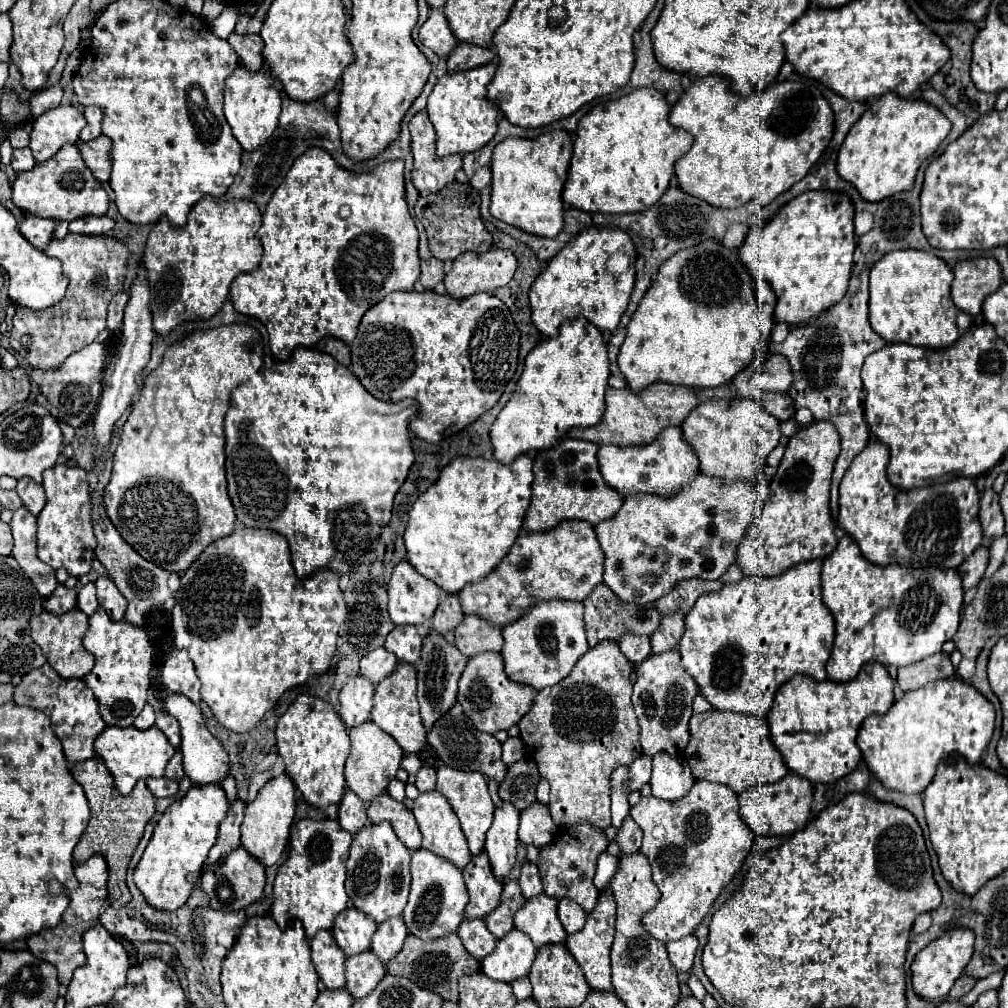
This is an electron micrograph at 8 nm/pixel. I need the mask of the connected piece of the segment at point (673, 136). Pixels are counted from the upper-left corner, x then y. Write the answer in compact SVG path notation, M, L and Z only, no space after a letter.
M636 88L630 94L594 106L578 122L568 180L562 200L578 210L630 214L652 208L666 192L674 164L692 146L692 136L668 122L670 106L662 92Z

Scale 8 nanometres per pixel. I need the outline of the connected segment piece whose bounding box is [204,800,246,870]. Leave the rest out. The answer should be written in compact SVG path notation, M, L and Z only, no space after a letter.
M236 800L228 808L228 816L220 824L218 840L212 846L212 850L210 850L210 854L204 862L204 870L218 864L218 862L222 862L232 850L236 850L240 846L240 824L244 820L244 808L246 808L246 804L242 800Z

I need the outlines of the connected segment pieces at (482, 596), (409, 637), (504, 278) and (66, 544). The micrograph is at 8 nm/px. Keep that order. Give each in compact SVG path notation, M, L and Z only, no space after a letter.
M582 520L562 522L548 532L520 532L510 554L502 560L494 572L490 572L482 582L466 586L458 600L466 616L474 614L494 626L502 628L518 620L526 608L536 606L540 600L574 600L584 602L592 588L602 582L604 552L600 550L594 528Z
M396 626L388 638L384 648L388 652L392 652L398 662L406 662L406 664L416 664L416 660L420 658L420 648L422 648L422 638L418 636L414 626Z
M492 248L484 254L464 252L452 262L452 270L446 274L444 284L446 284L448 294L454 300L462 300L462 298L468 298L468 296L478 294L478 292L490 292L492 294L496 288L502 288L512 280L514 270L516 270L516 256L510 250Z
M56 464L44 472L46 506L38 516L38 556L54 570L64 568L68 574L80 578L90 572L94 558L96 536L90 520L90 490L86 472L74 464Z

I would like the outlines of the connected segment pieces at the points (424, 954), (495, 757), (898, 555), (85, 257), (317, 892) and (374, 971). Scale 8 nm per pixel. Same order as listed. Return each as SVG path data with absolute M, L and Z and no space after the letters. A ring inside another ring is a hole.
M448 934L444 938L426 940L426 942L416 936L408 936L400 954L396 954L388 962L386 968L394 976L406 976L408 980L416 982L420 988L426 988L426 990L440 994L444 1000L458 1002L458 978L464 974L480 972L480 962L466 952L458 934Z
M456 702L454 708L444 714L444 718L440 718L440 722L436 722L436 726L428 732L428 744L438 752L440 760L446 766L452 766L456 770L470 770L470 772L480 772L488 778L494 778L496 782L502 782L506 776L506 764L502 762L500 754L502 754L502 746L500 742L490 736L480 732L478 728L474 728L468 718L462 714L462 706Z
M872 440L846 470L840 482L840 510L838 510L838 528L842 528L852 540L858 542L860 552L866 560L876 566L914 566L914 568L940 568L950 570L958 568L980 544L982 528L978 522L978 500L980 492L974 486L972 478L956 478L948 484L934 484L916 490L900 490L890 484L886 476L890 452L878 440Z
M66 234L62 240L52 240L46 250L62 262L64 274L70 278L64 300L46 310L24 310L16 308L12 318L10 346L26 358L34 368L50 370L58 368L72 352L92 344L96 336L106 328L106 308L110 300L124 290L124 278L128 268L128 248L112 236L90 236L90 234ZM30 336L30 348L20 346L20 338Z
M300 820L290 830L290 856L280 866L274 880L274 904L272 918L276 924L286 924L290 918L298 918L304 924L308 940L318 930L330 930L334 918L346 910L348 896L344 890L346 860L352 844L352 836L340 828L336 820Z
M368 950L346 960L346 990L354 1000L364 998L384 978L384 964Z

